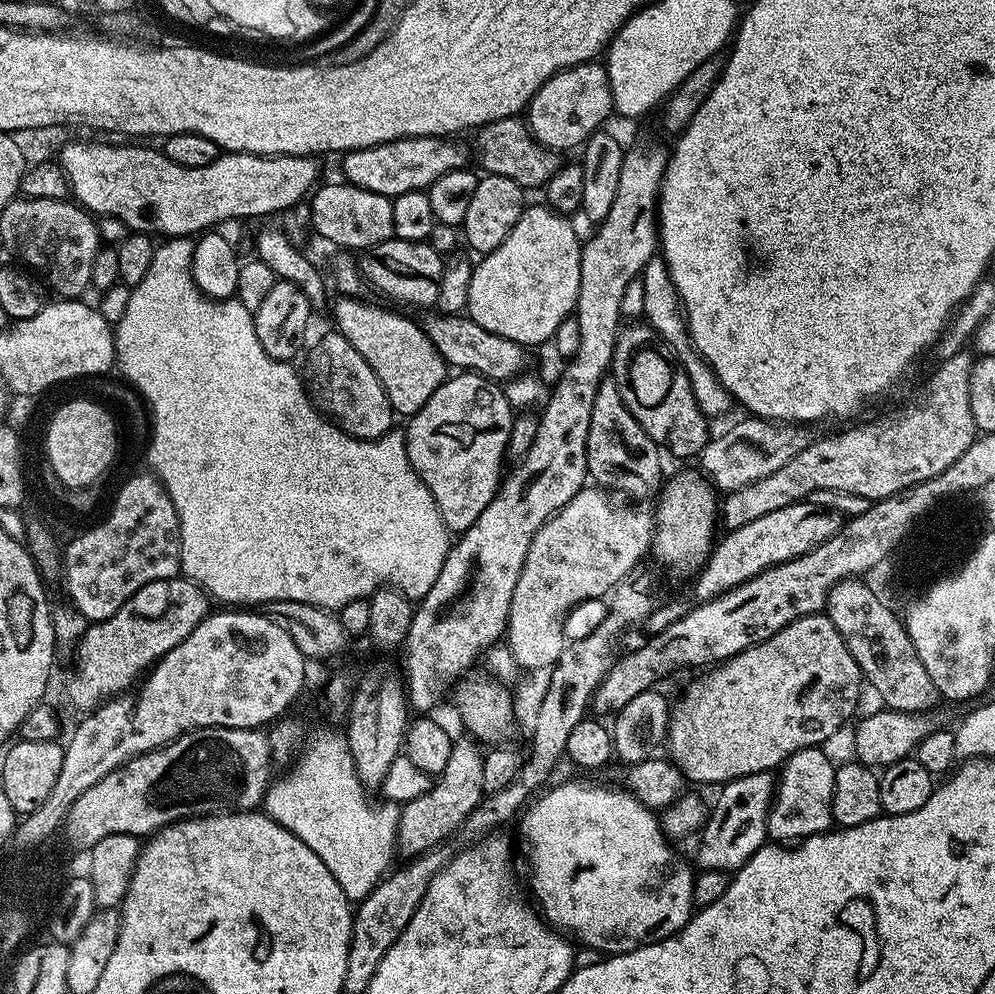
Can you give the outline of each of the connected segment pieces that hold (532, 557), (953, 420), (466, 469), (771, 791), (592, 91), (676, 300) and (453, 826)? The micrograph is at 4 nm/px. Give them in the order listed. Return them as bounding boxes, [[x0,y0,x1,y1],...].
[[506,486,653,669],[722,350,977,530],[406,371,514,533],[696,772,777,873],[526,61,613,152],[639,255,734,418],[396,738,486,857]]

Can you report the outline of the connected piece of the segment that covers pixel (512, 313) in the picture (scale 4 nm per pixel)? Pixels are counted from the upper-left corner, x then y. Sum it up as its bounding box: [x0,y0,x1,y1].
[466,202,582,346]

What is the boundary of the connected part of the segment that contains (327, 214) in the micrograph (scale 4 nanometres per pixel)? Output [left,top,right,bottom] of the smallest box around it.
[311,182,394,250]

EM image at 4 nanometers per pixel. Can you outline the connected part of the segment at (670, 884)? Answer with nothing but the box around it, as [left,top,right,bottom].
[519,780,694,954]

